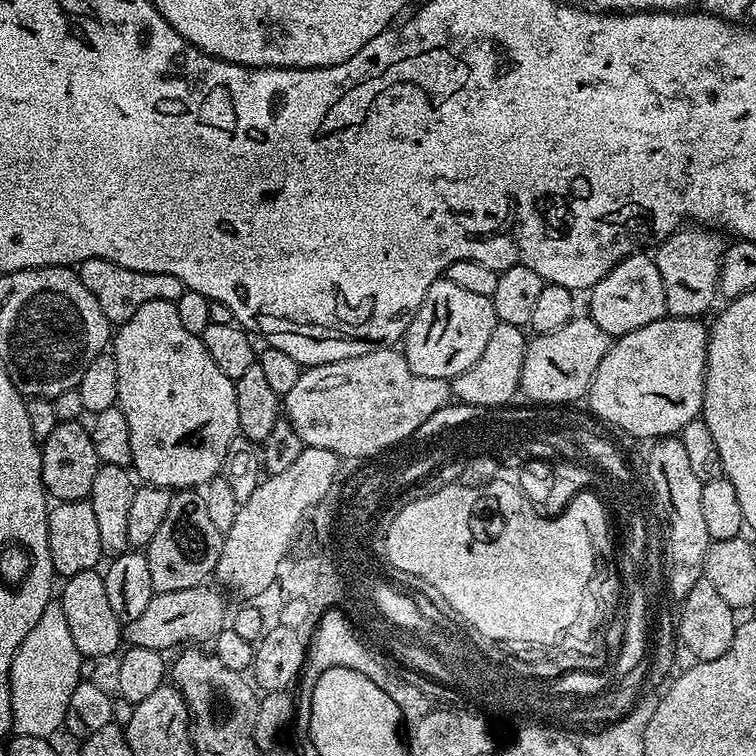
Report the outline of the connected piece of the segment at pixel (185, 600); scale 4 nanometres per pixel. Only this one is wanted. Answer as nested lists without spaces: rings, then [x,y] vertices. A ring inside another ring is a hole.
[[[202,583],[190,590],[170,590],[153,594],[146,610],[142,610],[138,618],[127,621],[123,625],[123,639],[131,646],[146,646],[146,650],[159,652],[169,650],[168,648],[179,649],[189,642],[215,640],[216,635],[226,627],[230,607],[228,608],[227,602],[224,601],[225,593],[219,587],[208,587],[207,583]]]

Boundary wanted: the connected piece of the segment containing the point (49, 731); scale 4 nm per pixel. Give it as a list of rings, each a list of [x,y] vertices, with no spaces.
[[[49,602],[45,604],[42,610],[42,618],[38,618],[34,622],[34,626],[29,628],[26,638],[22,638],[22,642],[18,646],[18,650],[12,653],[12,665],[10,666],[10,674],[8,675],[8,685],[10,686],[10,706],[12,707],[12,732],[18,736],[42,736],[45,738],[55,737],[56,731],[64,728],[64,719],[66,718],[66,706],[68,705],[68,696],[74,694],[77,684],[81,683],[80,663],[82,657],[78,646],[74,646],[74,638],[70,634],[70,626],[66,623],[66,614],[62,614],[62,606],[58,602]]]

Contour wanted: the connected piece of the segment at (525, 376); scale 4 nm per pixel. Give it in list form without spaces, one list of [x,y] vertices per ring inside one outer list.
[[[580,314],[566,326],[561,326],[559,330],[550,330],[550,334],[536,334],[528,340],[528,349],[522,362],[522,378],[520,379],[520,392],[528,395],[533,405],[536,406],[567,406],[571,400],[576,400],[585,395],[594,378],[594,370],[598,370],[598,362],[606,358],[610,338],[598,322],[594,322],[587,315]]]

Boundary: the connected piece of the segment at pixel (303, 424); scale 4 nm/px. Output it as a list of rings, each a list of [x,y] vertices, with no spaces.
[[[395,347],[379,348],[370,354],[362,354],[358,358],[346,358],[342,362],[330,362],[329,364],[314,364],[305,367],[301,371],[298,383],[288,391],[282,398],[282,412],[288,423],[294,426],[294,430],[302,438],[302,442],[310,448],[321,448],[322,450],[330,450],[335,456],[348,460],[364,460],[367,456],[376,456],[379,452],[395,449],[403,440],[407,440],[414,434],[420,426],[422,426],[431,415],[442,410],[450,404],[453,399],[452,389],[449,381],[442,378],[422,378],[422,374],[414,374],[414,370],[410,370],[408,359],[403,356]]]

